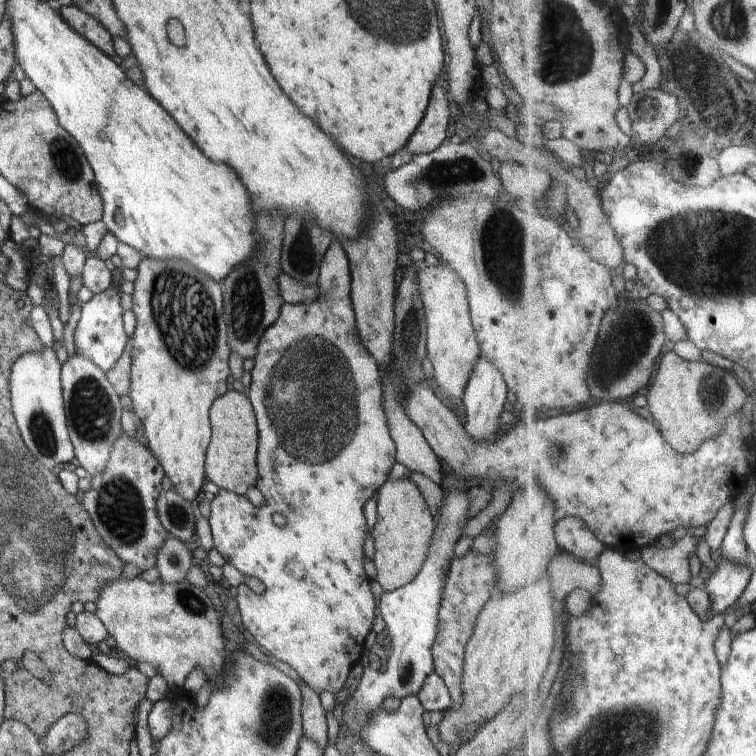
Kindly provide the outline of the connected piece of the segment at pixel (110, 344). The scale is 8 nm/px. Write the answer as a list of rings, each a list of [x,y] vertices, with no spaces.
[[[114,288],[94,294],[87,303],[81,306],[81,318],[74,332],[76,354],[94,362],[104,374],[114,368],[129,340],[122,323],[124,310],[120,305],[120,297]]]

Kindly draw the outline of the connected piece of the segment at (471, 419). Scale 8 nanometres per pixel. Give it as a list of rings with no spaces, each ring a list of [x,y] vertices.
[[[480,354],[480,358],[478,358],[478,362],[476,362],[468,382],[466,382],[463,404],[466,409],[464,430],[474,440],[494,440],[502,434],[515,415],[511,393],[508,391],[508,386],[504,382],[502,374],[498,372],[498,368],[492,366],[490,358],[484,358],[482,354]]]

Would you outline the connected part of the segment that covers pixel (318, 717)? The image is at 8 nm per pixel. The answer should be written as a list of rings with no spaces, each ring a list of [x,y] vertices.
[[[296,681],[300,694],[302,694],[302,726],[303,734],[306,734],[312,742],[316,742],[316,746],[320,750],[326,748],[328,739],[326,717],[324,709],[322,708],[319,695],[310,688],[306,683]]]

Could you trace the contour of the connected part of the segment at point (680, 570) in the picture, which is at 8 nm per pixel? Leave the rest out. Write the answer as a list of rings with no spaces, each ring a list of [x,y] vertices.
[[[687,534],[674,548],[664,548],[656,544],[642,549],[642,560],[675,584],[688,584],[696,573],[696,563],[691,559],[696,557],[698,544],[700,537]]]

